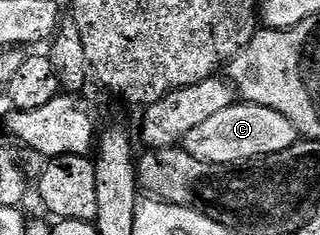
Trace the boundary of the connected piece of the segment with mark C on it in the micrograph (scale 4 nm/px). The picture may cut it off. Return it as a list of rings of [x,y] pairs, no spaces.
[[[234,103],[227,107],[227,111],[219,111],[219,115],[206,119],[201,126],[189,132],[183,148],[195,155],[195,159],[209,163],[239,163],[287,151],[287,147],[291,147],[298,139],[297,128],[291,123],[291,119],[287,119],[287,115],[279,115],[279,111],[271,111],[271,107]]]

